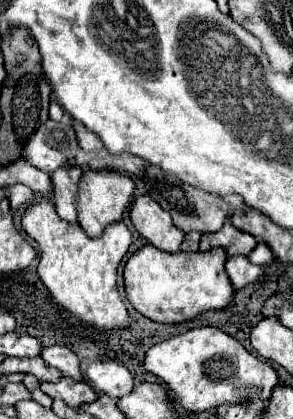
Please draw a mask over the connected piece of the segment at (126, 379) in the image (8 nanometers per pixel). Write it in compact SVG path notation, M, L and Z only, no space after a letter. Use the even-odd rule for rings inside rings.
M93 362L83 370L83 376L87 384L95 388L95 392L113 398L125 396L135 382L129 370L119 362Z

